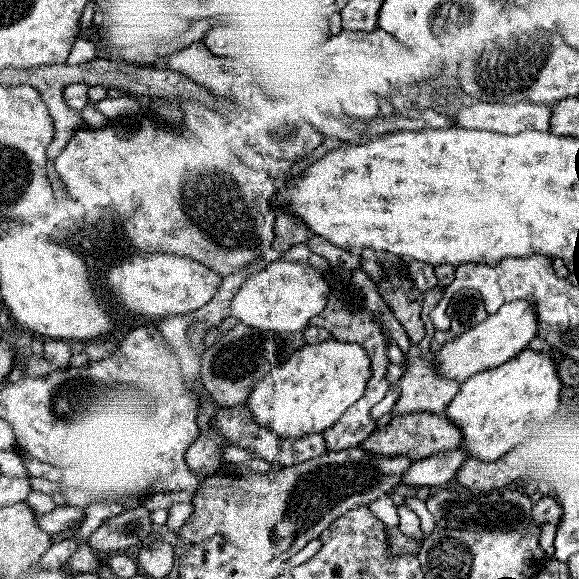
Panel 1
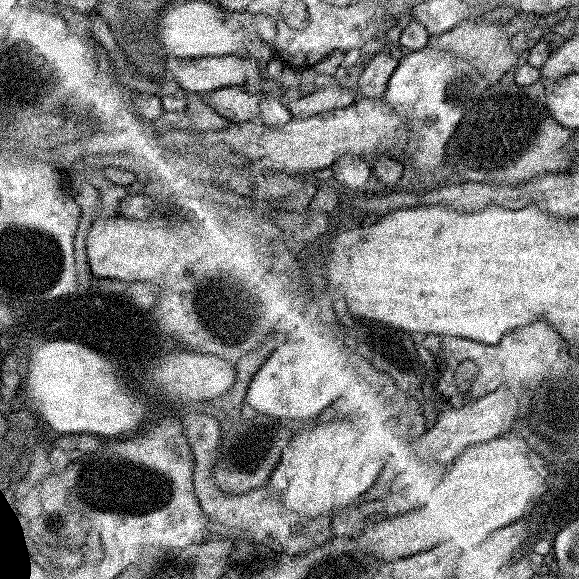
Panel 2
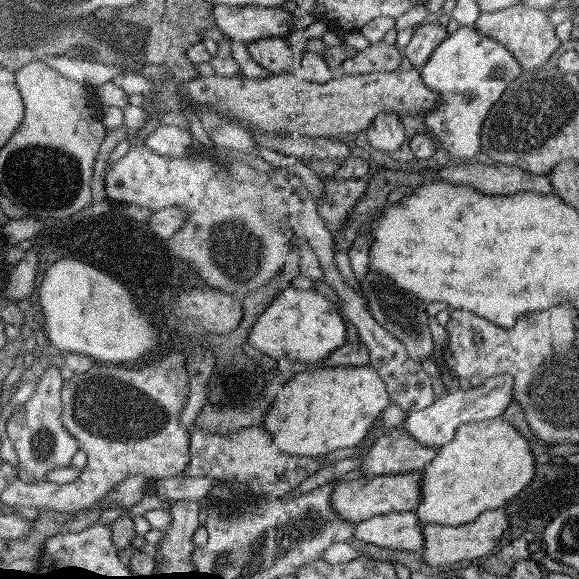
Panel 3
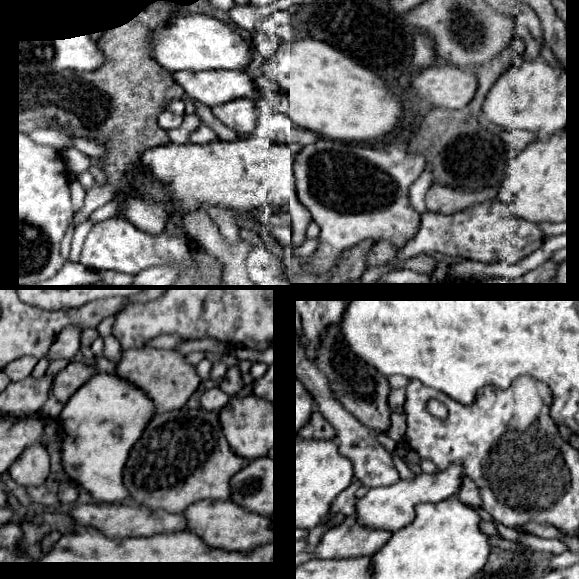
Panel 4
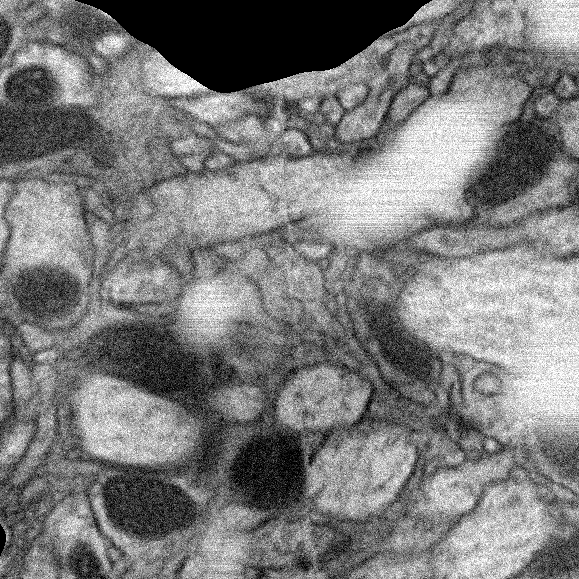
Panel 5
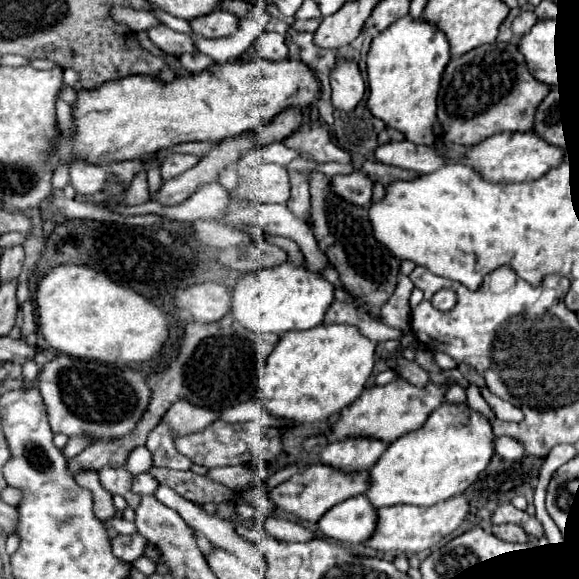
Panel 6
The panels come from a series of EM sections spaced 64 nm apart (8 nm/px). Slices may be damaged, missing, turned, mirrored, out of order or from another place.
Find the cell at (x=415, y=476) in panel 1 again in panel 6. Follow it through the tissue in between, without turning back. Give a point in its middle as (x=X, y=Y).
(x=353, y=521)

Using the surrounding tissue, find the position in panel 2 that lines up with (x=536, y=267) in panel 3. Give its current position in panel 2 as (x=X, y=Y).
(x=514, y=283)

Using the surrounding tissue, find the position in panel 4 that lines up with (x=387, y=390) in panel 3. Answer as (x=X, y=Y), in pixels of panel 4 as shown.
(x=350, y=469)

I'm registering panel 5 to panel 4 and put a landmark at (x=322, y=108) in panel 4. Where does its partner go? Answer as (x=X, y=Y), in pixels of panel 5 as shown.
(x=112, y=438)

